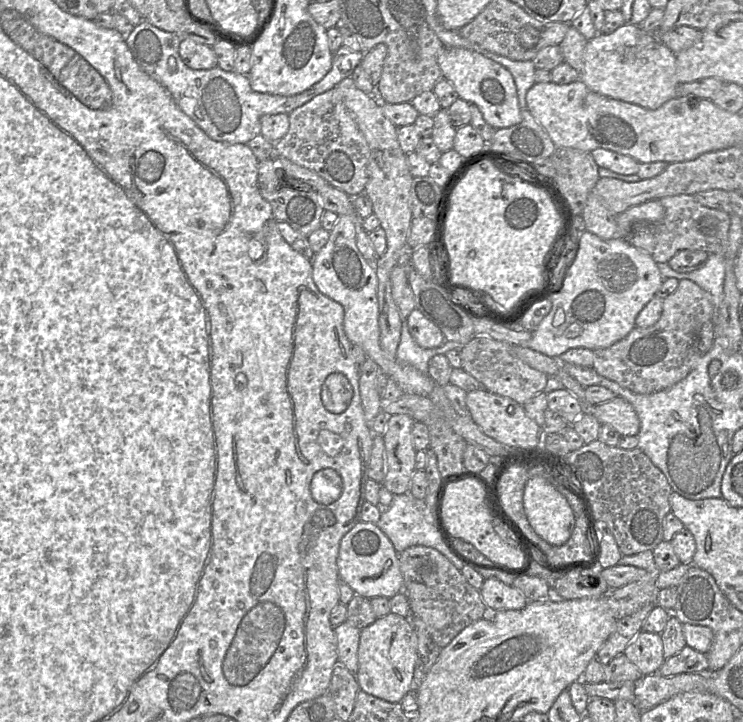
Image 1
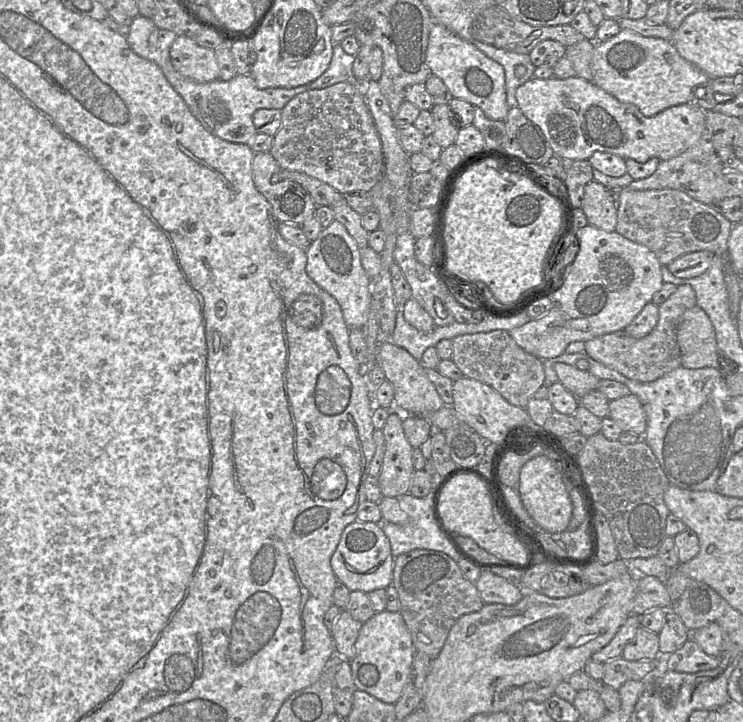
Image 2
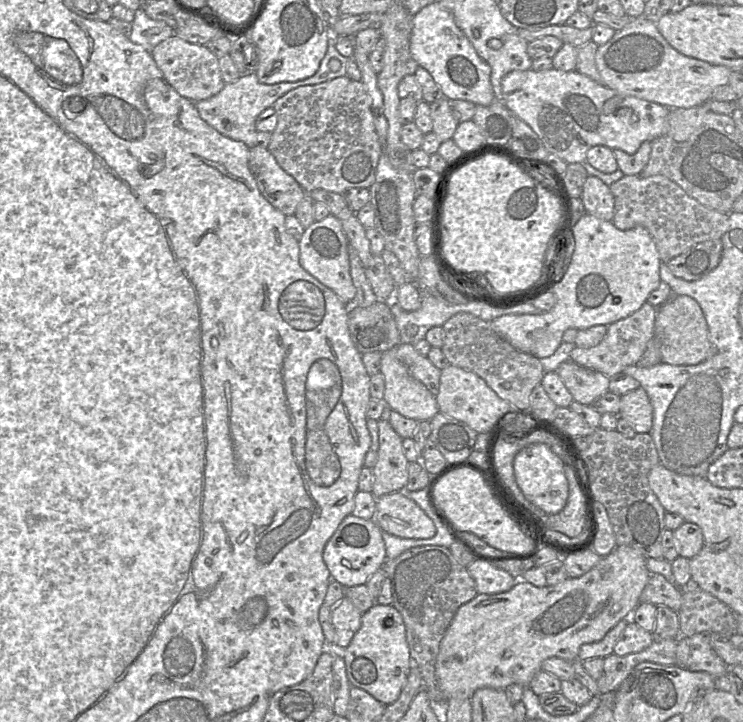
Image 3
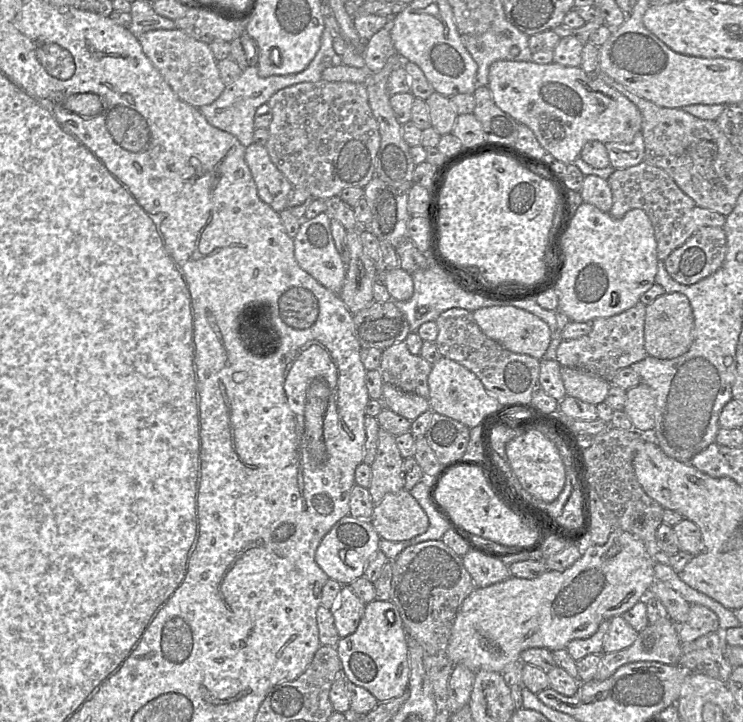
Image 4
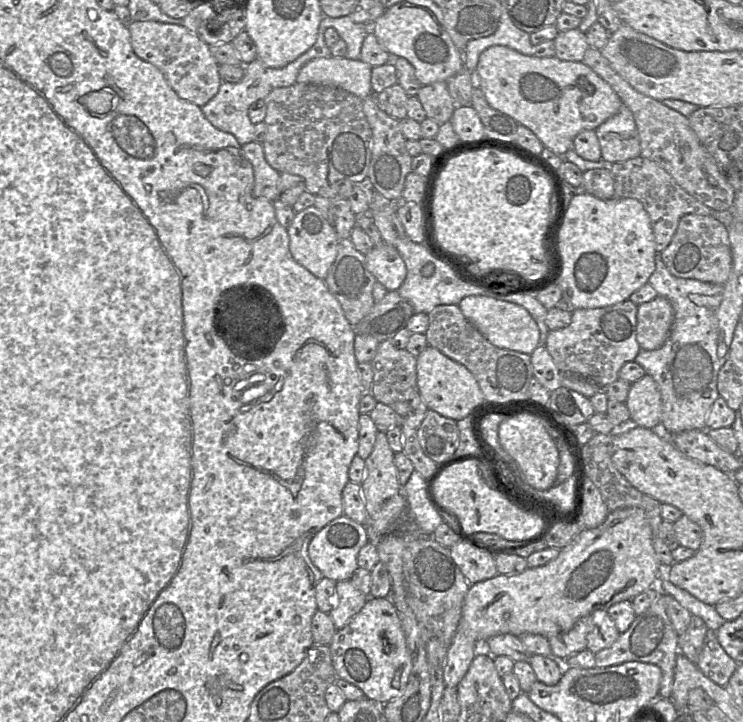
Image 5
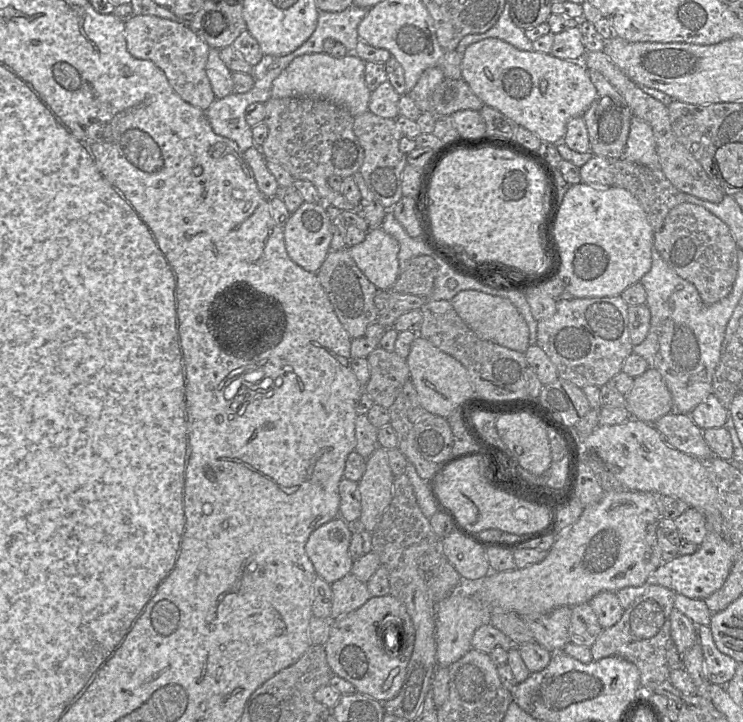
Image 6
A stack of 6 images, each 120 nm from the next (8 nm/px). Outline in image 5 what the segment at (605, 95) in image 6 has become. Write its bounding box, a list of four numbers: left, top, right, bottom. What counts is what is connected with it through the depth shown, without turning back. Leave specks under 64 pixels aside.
[595,104,641,162]

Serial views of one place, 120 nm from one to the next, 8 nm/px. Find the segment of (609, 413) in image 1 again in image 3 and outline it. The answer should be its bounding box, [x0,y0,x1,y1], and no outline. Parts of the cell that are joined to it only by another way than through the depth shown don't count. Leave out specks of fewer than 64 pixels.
[618,386,653,433]

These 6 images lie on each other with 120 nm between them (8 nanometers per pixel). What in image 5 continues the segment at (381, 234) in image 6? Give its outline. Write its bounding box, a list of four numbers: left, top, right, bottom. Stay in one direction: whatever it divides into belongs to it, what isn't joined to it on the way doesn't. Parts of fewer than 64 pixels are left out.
[365,243,407,291]

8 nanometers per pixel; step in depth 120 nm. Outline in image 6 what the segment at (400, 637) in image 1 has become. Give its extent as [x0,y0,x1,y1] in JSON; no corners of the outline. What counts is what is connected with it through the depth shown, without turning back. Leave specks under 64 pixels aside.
[324,594,415,702]

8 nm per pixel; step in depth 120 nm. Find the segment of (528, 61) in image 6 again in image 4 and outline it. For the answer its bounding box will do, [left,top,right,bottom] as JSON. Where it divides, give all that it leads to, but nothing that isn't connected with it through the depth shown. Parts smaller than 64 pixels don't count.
[487,60,642,165]

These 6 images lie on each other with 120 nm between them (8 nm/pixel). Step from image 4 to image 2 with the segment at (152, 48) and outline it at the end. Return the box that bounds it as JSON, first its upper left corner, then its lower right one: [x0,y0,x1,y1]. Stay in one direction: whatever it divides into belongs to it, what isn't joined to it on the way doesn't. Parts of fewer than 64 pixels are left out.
[170,36,220,83]

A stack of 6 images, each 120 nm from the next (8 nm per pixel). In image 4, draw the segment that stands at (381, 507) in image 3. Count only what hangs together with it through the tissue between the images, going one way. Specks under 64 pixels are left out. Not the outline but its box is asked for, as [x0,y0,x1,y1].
[370,490,429,541]

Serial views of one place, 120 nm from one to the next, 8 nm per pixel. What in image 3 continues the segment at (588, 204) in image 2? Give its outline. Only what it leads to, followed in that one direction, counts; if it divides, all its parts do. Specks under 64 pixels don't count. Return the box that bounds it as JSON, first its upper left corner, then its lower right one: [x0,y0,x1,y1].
[581,176,615,221]

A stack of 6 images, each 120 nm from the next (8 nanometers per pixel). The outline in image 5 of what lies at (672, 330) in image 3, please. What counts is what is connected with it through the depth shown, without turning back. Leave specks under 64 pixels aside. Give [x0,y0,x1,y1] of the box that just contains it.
[636,296,674,350]

